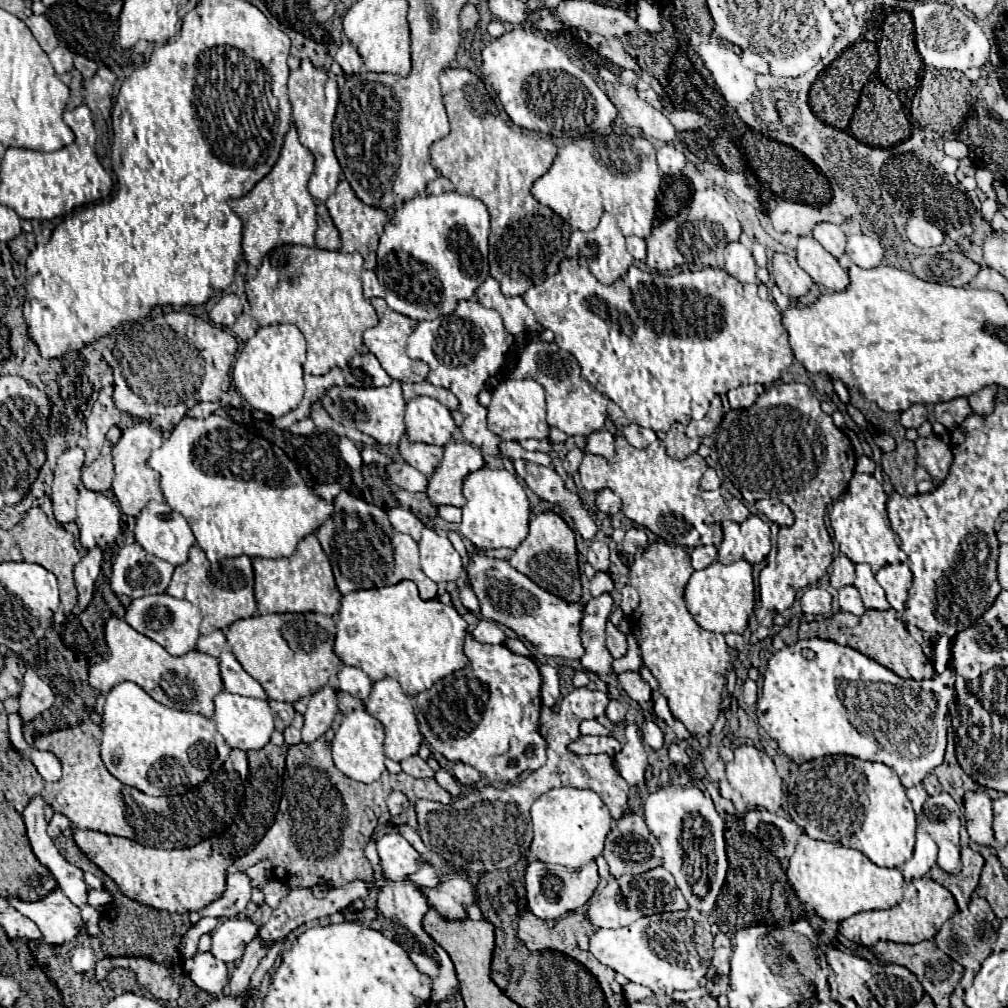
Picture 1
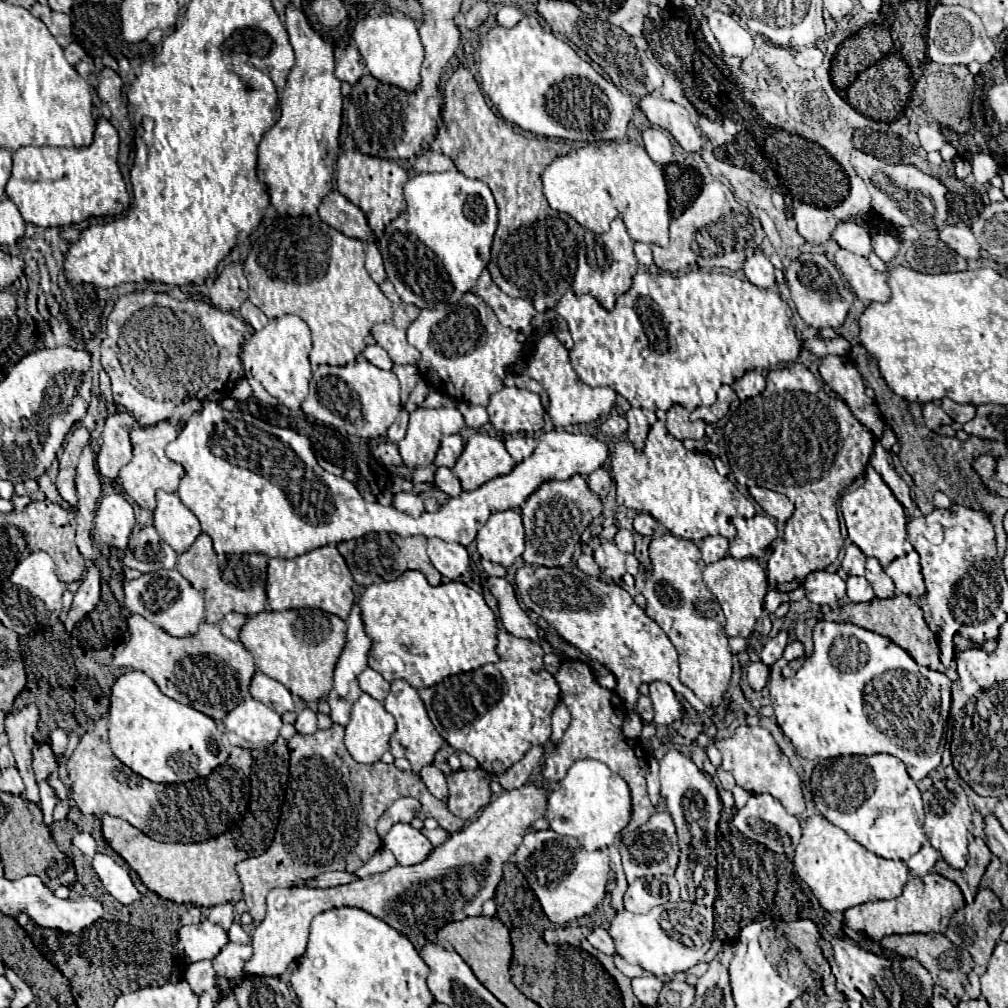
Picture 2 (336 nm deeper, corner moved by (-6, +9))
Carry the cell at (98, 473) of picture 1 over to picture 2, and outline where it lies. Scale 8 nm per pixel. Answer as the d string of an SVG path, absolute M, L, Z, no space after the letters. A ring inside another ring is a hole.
M116 413L106 419L102 431L102 445L96 457L96 465L102 477L116 479L118 471L132 459L132 445L128 431L134 419L128 413Z

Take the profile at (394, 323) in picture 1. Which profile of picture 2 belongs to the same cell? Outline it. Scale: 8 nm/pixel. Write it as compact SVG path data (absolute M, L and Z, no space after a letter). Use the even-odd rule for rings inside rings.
M388 279L380 285L380 289L388 297L388 301L392 303L394 317L386 323L374 325L372 335L374 335L376 343L382 349L386 349L386 353L390 355L390 359L396 365L416 365L420 361L420 353L408 345L406 329L420 315L420 309L416 305L402 303L394 291L394 285Z

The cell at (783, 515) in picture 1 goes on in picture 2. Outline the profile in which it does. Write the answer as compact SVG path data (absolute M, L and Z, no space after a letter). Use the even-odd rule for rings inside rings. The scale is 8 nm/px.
M750 487L750 495L770 517L774 517L782 523L786 519L790 519L790 515L794 513L792 501L782 493L776 493L776 491L770 491L770 489L764 489L764 487Z

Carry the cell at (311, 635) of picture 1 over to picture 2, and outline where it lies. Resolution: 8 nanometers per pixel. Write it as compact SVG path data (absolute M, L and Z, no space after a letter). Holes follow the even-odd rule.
M290 609L290 611L282 611L282 613L262 611L244 623L244 627L240 631L240 641L248 649L248 653L252 653L258 671L280 681L282 685L286 685L292 691L292 695L298 695L304 701L320 701L332 689L334 665L346 643L346 621L342 621L340 617L336 617L332 613L320 611L320 609L300 609L300 611Z

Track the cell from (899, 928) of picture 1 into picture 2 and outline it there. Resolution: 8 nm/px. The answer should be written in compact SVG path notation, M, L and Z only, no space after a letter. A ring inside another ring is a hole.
M928 873L924 877L912 877L904 893L890 901L872 901L862 903L856 907L850 907L844 911L844 923L854 929L862 931L874 941L880 941L884 935L896 935L896 933L944 933L948 927L948 921L952 915L966 905L963 893L958 885L938 873Z

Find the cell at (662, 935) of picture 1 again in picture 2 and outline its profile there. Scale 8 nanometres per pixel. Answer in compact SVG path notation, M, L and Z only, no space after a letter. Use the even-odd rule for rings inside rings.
M678 901L676 905L654 907L646 915L622 911L612 919L608 933L614 939L616 953L628 963L636 963L656 977L672 977L674 973L682 973L704 959L712 943L712 931L712 909L702 905L688 905L688 901Z

